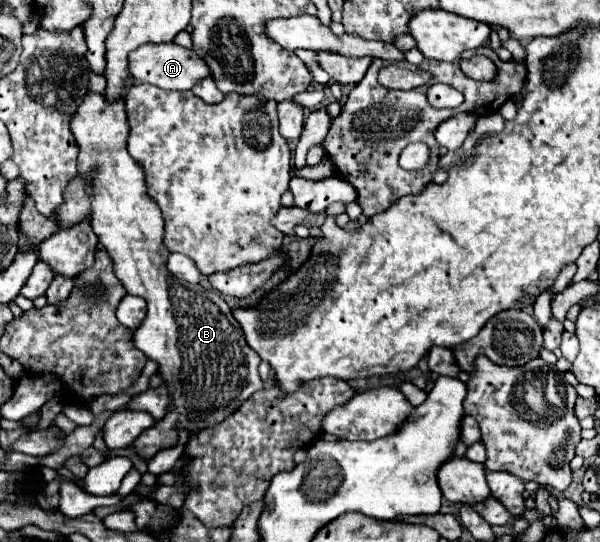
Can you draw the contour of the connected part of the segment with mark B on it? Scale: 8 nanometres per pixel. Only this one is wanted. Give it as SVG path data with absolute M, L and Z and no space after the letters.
M87 93L87 99L79 105L77 113L71 121L71 133L79 145L79 157L77 157L77 169L79 175L87 183L87 191L91 195L91 225L95 235L99 237L99 243L109 251L113 263L115 263L115 275L131 295L139 295L147 301L147 317L143 323L135 329L135 347L139 347L149 359L159 363L159 373L165 379L165 385L171 393L171 407L167 415L155 423L155 427L145 429L131 447L137 451L141 459L151 459L159 449L167 449L177 445L177 433L175 427L187 427L195 433L203 427L211 427L225 419L225 415L231 415L245 399L249 399L255 391L263 387L263 381L259 377L259 363L261 357L247 345L241 325L231 315L229 305L223 301L221 295L217 295L211 289L205 289L203 285L191 285L181 283L179 279L173 279L165 267L165 259L169 251L163 245L163 217L149 199L147 187L145 187L145 171L141 171L141 165L135 163L135 159L127 151L127 137L129 137L129 123L125 113L123 99L117 99L109 103L99 93Z

